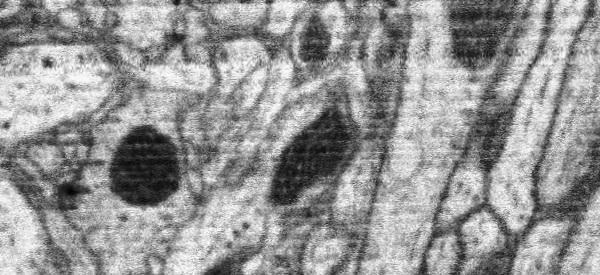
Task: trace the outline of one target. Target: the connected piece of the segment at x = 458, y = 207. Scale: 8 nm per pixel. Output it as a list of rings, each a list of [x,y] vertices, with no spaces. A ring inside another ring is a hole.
[[[470,139],[469,149],[462,157],[459,165],[454,169],[454,173],[451,175],[448,187],[444,193],[439,211],[436,215],[434,223],[433,238],[446,234],[447,232],[458,231],[458,227],[466,220],[467,216],[471,216],[472,213],[479,211],[481,208],[485,208],[485,188],[486,188],[486,171],[483,170],[483,166],[479,164],[477,160],[477,152],[480,145],[476,139]]]

